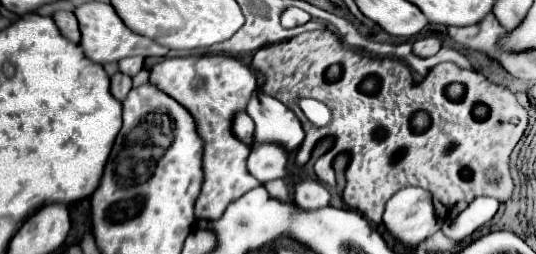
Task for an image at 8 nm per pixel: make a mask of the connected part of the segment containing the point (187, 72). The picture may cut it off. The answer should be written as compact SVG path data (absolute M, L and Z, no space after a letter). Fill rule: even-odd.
M230 55L174 57L154 65L150 71L150 81L162 87L162 91L170 93L170 97L174 97L176 101L182 101L182 105L186 105L186 109L190 109L190 113L194 113L194 119L198 121L198 131L202 131L202 137L206 141L206 181L202 185L202 197L198 197L196 201L196 219L214 221L222 217L228 203L262 185L246 169L250 147L232 133L236 115L246 111L246 105L258 87L256 71Z

